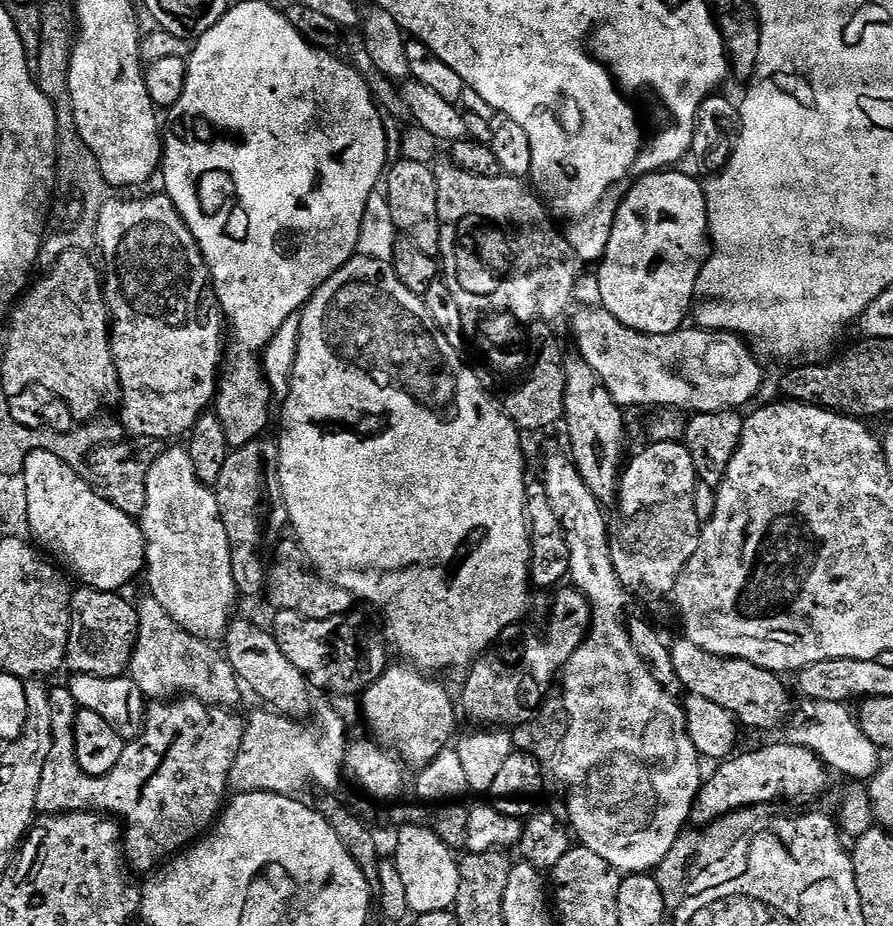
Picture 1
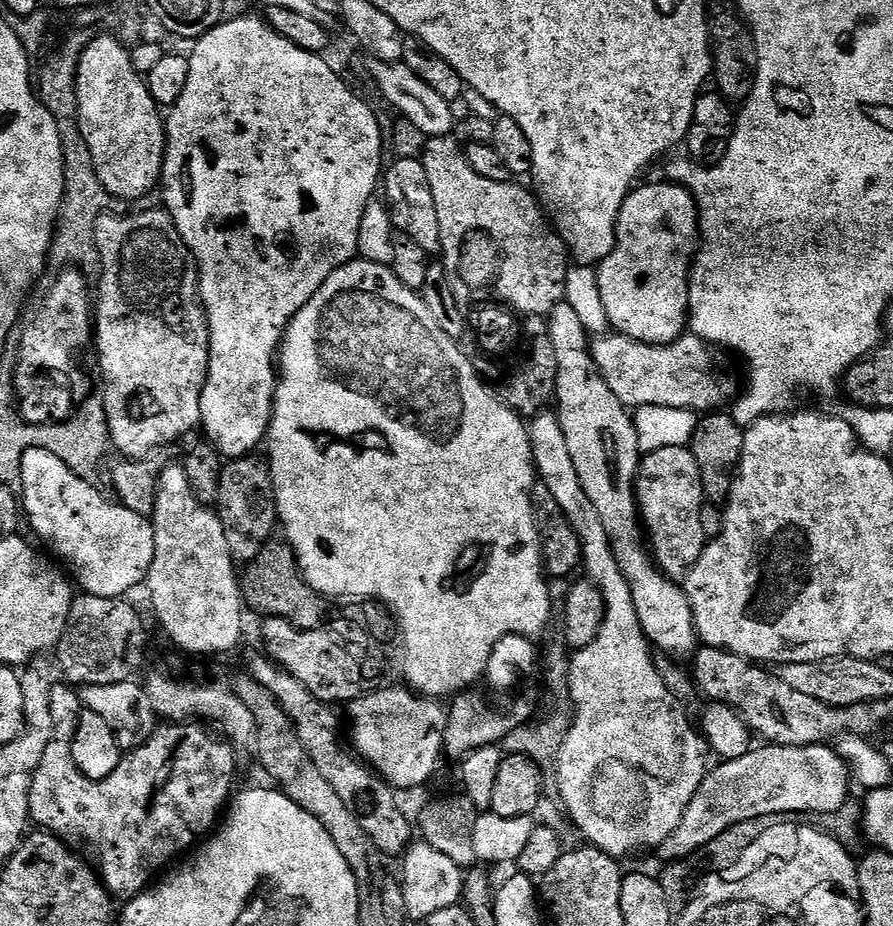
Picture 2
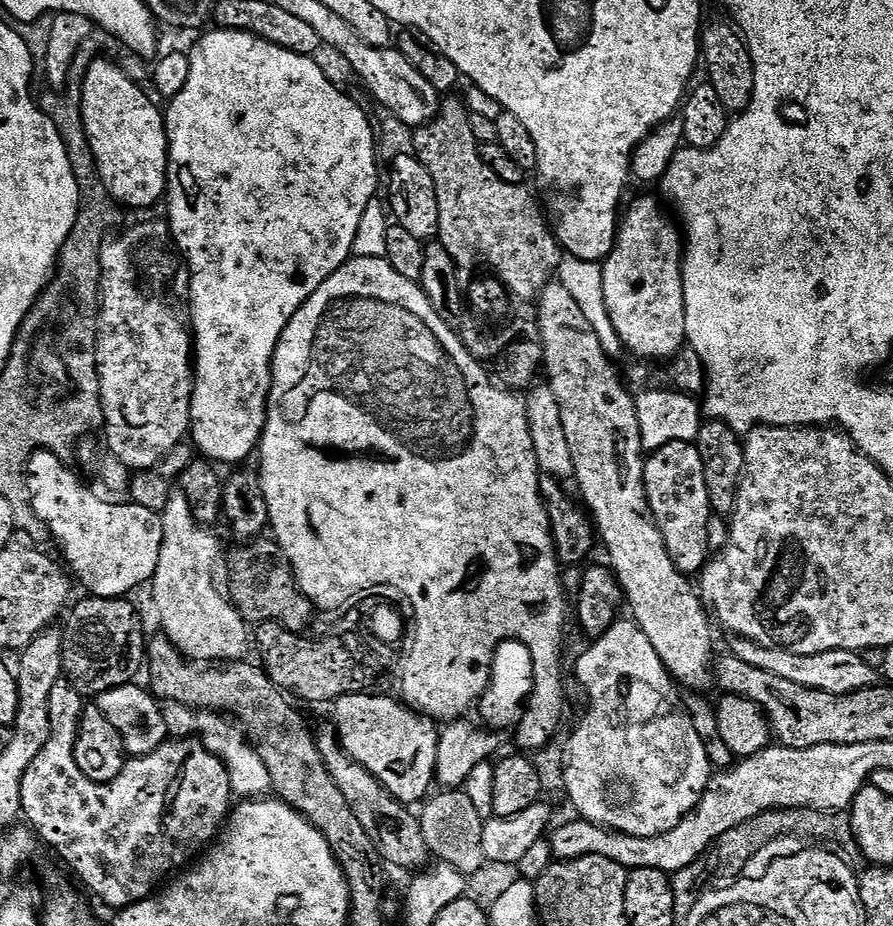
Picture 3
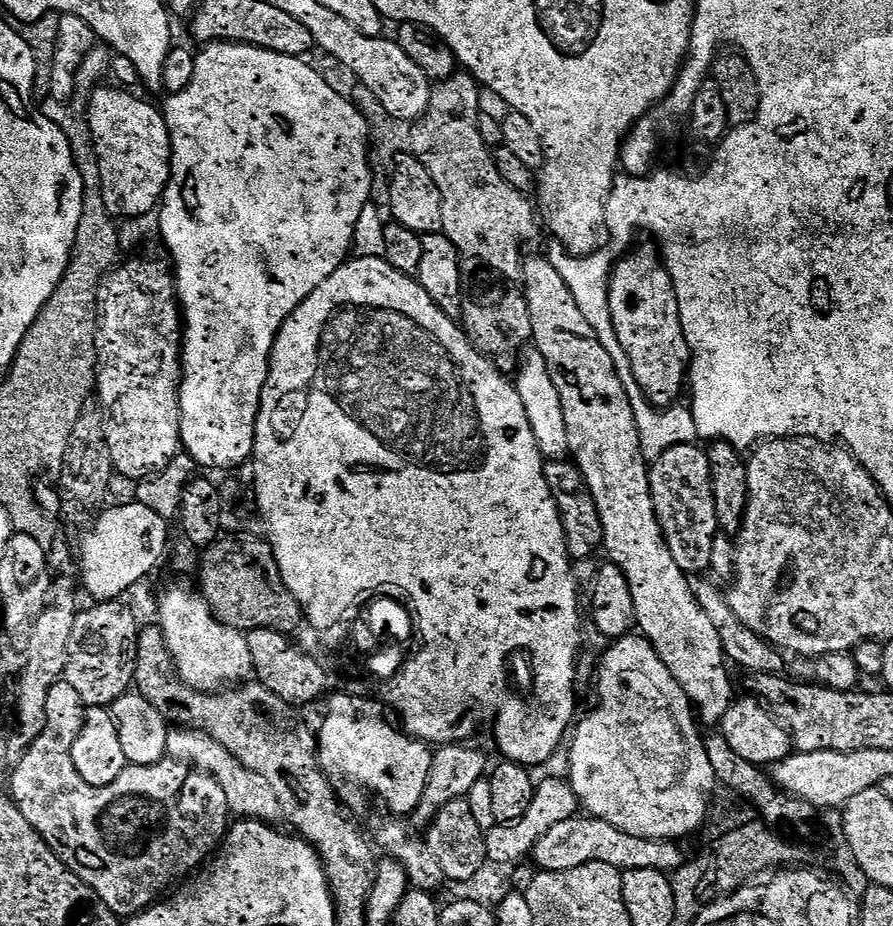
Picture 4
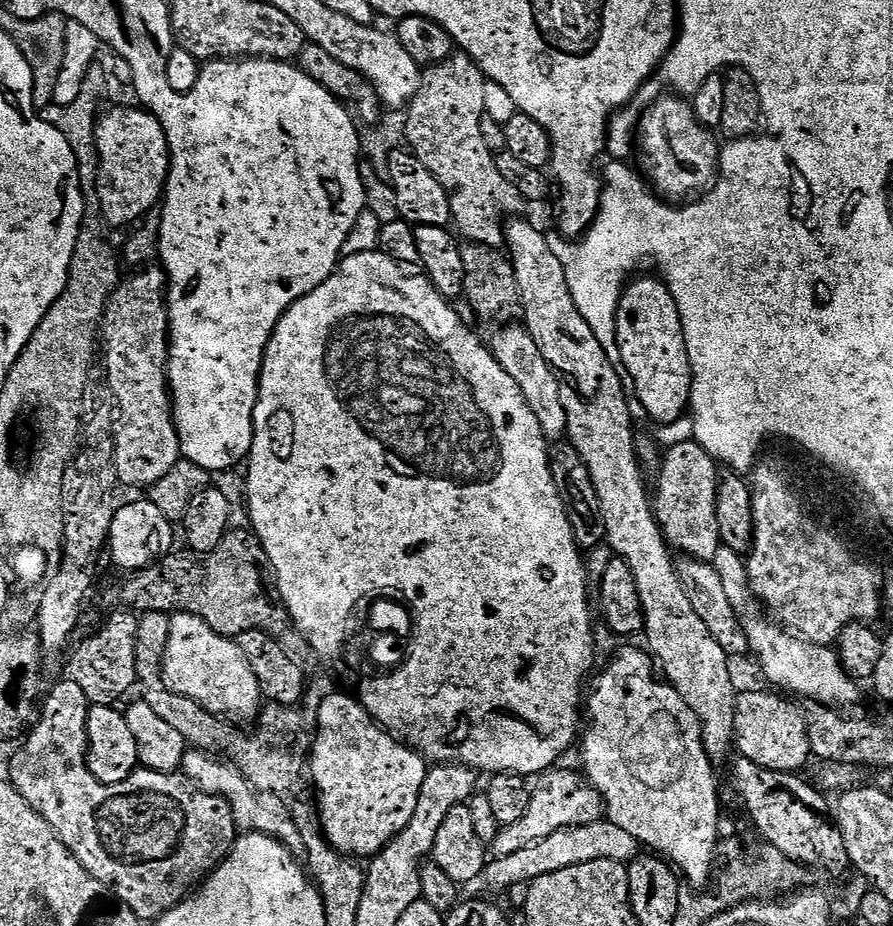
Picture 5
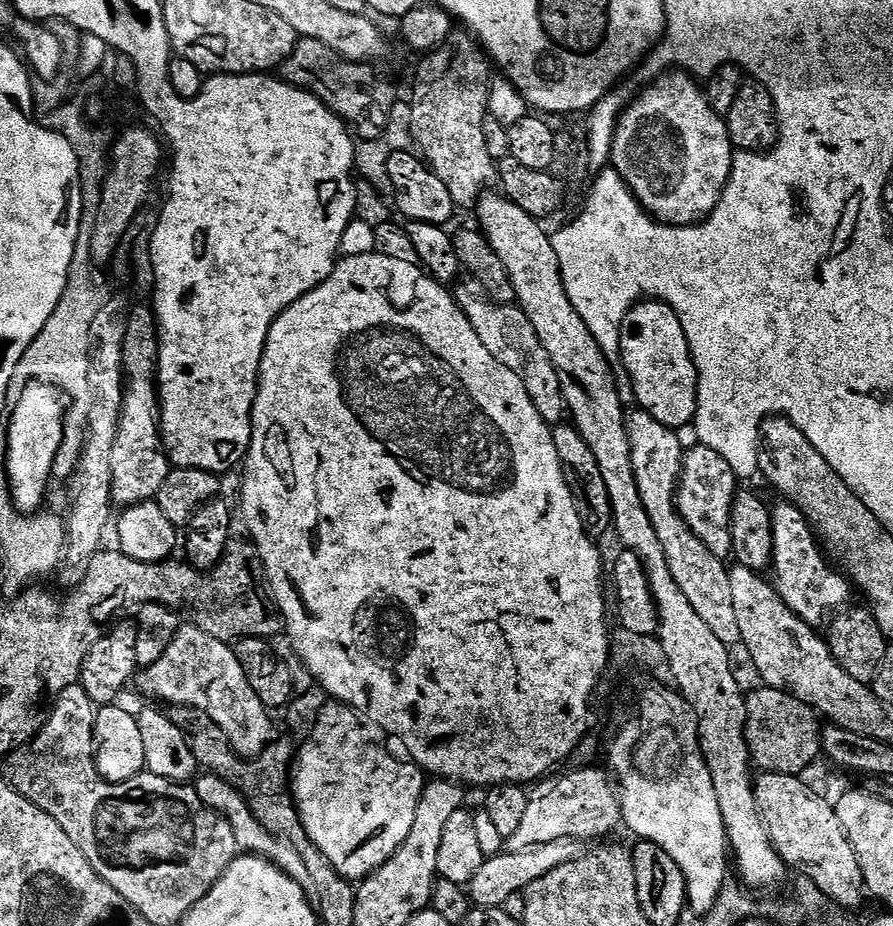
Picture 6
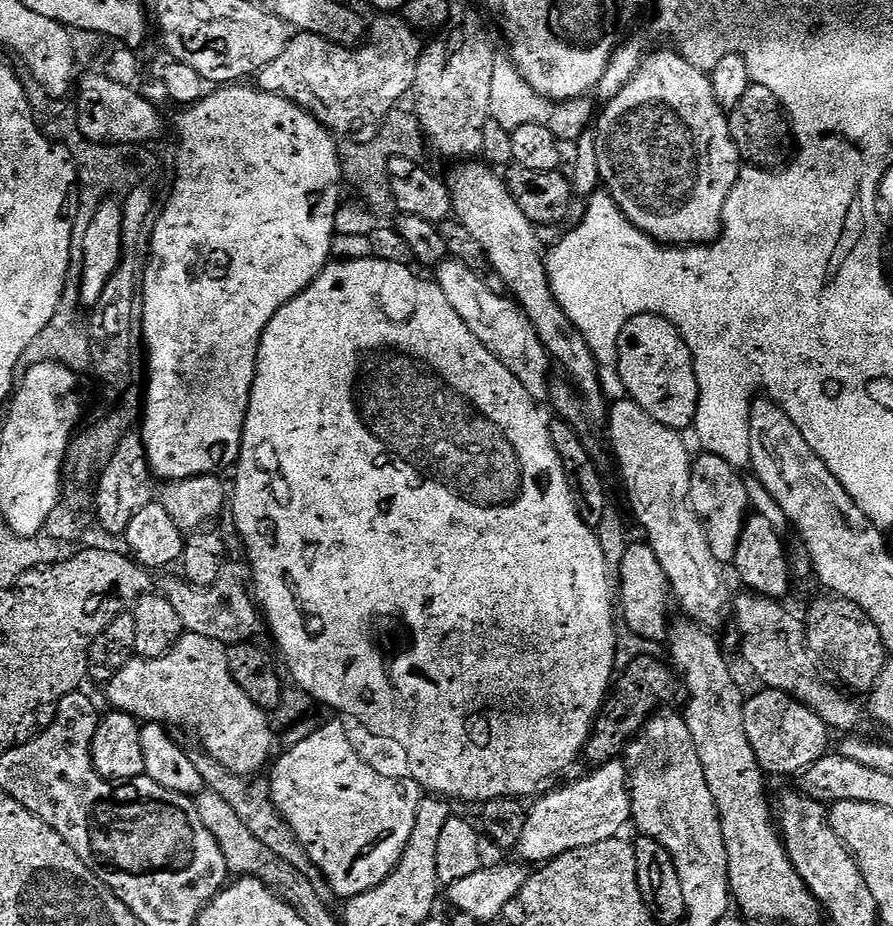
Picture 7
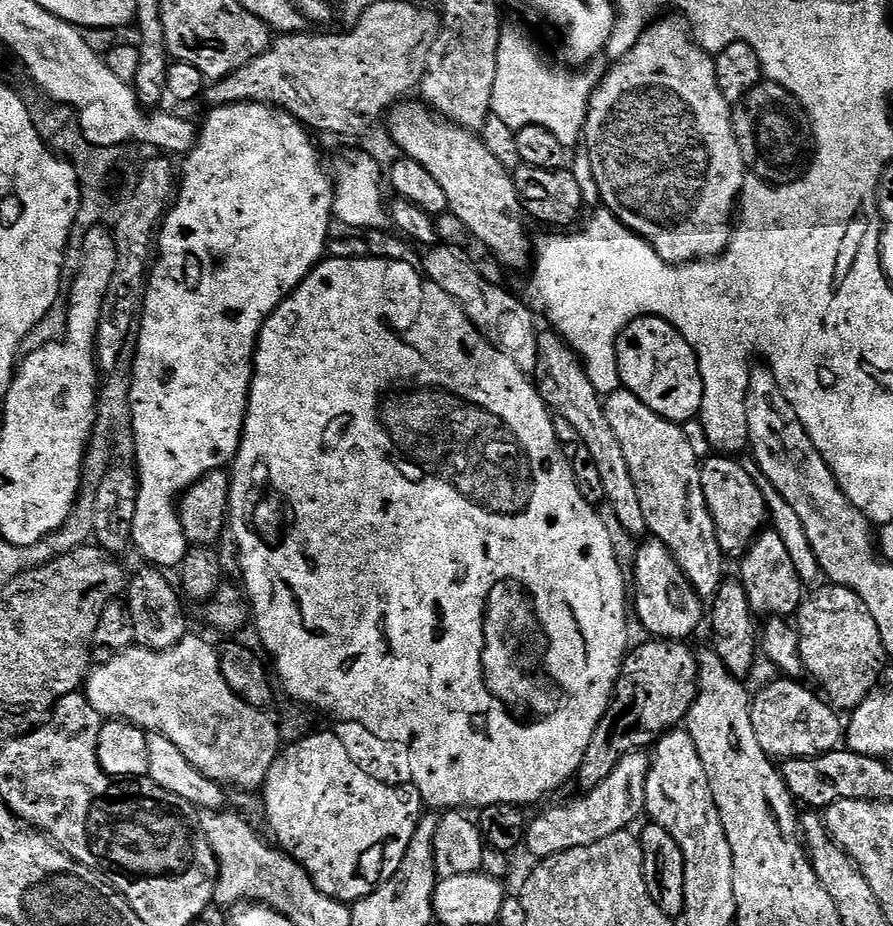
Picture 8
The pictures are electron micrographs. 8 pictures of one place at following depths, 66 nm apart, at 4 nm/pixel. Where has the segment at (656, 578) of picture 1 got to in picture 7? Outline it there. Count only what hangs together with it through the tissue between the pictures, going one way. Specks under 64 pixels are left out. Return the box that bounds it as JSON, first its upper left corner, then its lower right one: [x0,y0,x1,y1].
[692,451,750,561]

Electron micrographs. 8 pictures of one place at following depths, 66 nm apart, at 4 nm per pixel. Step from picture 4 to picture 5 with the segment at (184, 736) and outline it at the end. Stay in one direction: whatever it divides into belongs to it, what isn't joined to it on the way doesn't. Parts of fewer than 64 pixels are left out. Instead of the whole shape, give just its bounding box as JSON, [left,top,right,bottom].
[182,750,303,853]

